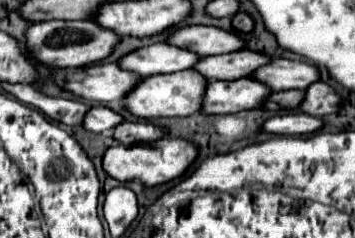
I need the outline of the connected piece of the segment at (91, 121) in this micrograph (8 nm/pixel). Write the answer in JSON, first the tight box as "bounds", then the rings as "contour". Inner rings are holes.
{"bounds":[83,105,123,133],"contour":[[[95,105],[95,107],[87,113],[83,127],[89,129],[89,131],[95,131],[95,133],[101,133],[101,131],[107,131],[107,129],[117,127],[119,123],[123,123],[123,115],[111,111],[111,109],[105,107],[105,105]]]}

